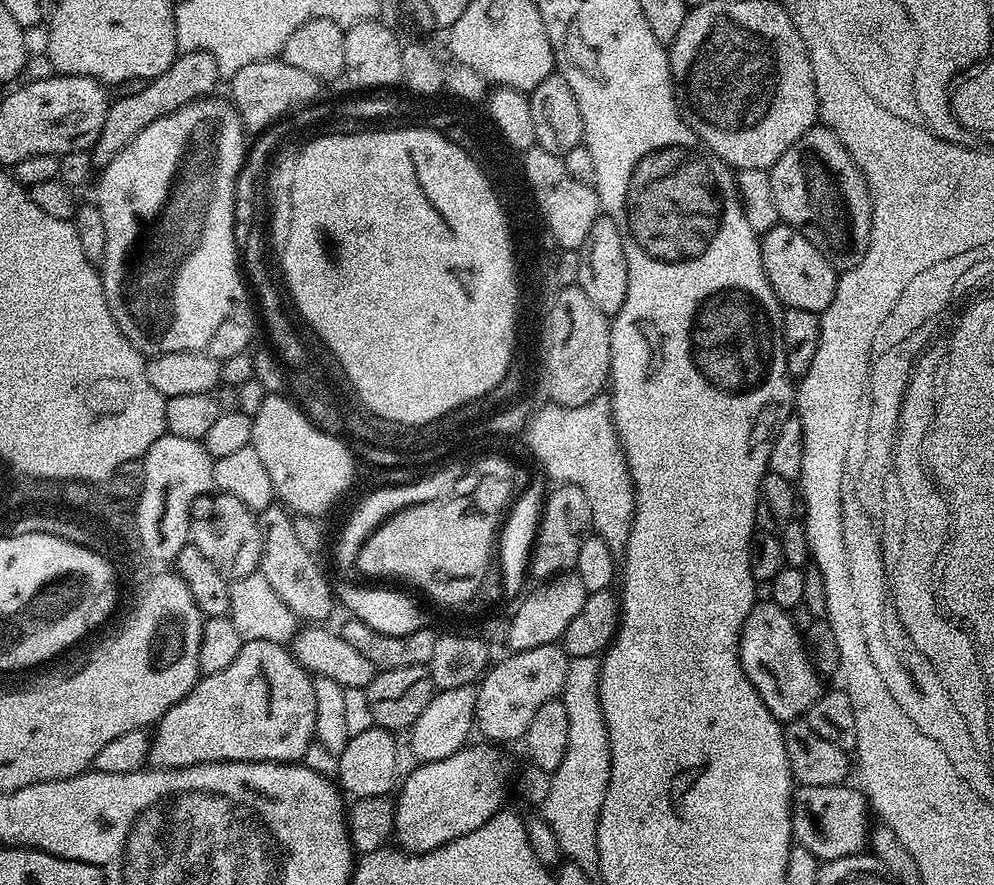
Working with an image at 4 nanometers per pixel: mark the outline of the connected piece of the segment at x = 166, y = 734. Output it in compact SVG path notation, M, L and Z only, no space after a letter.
M245 641L238 658L218 674L197 680L196 685L155 725L150 740L153 768L189 768L214 762L274 762L290 764L305 759L315 737L315 700L313 677L297 662L283 644L270 641Z

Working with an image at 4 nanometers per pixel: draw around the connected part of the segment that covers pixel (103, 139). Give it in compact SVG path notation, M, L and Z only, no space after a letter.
M180 52L176 61L162 74L148 81L146 90L133 94L131 98L116 98L109 103L106 122L102 126L100 136L91 149L92 162L97 169L105 168L132 139L135 138L150 122L178 110L203 96L213 95L217 91L216 83L221 83L222 77L218 70L218 62L214 54L209 52Z

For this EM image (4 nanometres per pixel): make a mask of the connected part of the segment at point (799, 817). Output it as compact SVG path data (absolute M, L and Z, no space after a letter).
M847 783L834 786L797 787L792 794L792 835L795 843L816 856L817 860L833 860L843 856L852 856L855 852L865 851L870 840L870 805L867 796L859 787L848 788Z

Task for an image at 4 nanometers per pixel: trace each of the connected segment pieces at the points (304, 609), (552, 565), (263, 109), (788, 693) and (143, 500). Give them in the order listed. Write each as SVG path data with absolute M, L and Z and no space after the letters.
M273 506L258 514L260 522L260 566L258 571L266 576L271 589L286 602L300 622L324 622L334 606L334 588L328 585L322 569L316 565L317 557L307 552L294 534L294 520L289 509Z
M557 483L547 493L543 508L540 510L540 524L537 526L536 540L532 547L530 561L531 575L537 581L543 582L560 573L575 569L578 562L578 552L585 539L592 532L592 515L586 502L586 494L573 484Z
M282 58L250 62L250 66L242 66L238 74L230 77L232 93L230 99L244 123L244 131L248 134L259 134L277 123L281 118L314 105L321 99L322 81L314 78L307 70L290 66Z
M771 599L757 600L750 614L746 614L746 622L740 635L740 665L746 678L750 678L754 690L758 690L758 698L762 698L766 710L770 710L776 720L787 722L801 719L820 697L822 677L806 654L803 635L794 626L787 611L778 607Z
M165 434L150 446L142 459L146 486L134 504L137 532L149 558L172 562L190 543L192 504L199 496L207 496L213 491L213 458L201 441Z

